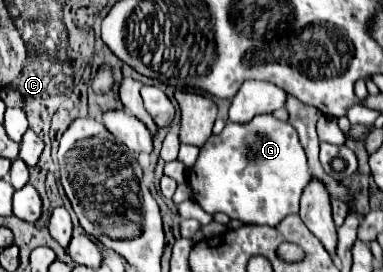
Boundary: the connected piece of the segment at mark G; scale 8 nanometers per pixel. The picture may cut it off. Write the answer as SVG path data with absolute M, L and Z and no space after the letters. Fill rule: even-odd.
M271 113L255 115L247 123L229 121L219 135L211 135L201 147L189 171L193 199L209 215L227 213L255 225L275 227L289 213L299 213L299 199L311 183L305 149L293 125L275 119Z

